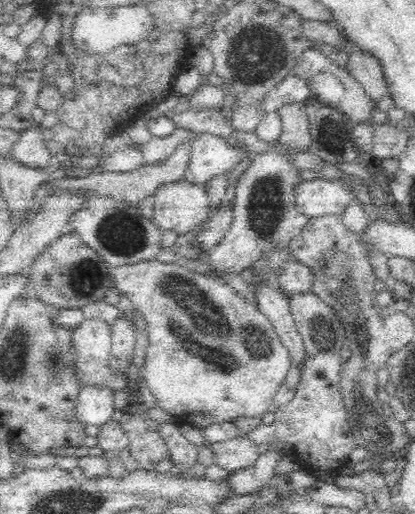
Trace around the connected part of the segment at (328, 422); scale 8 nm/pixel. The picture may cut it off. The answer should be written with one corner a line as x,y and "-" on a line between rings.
298,292
297,294
289,296
290,314
292,315
294,324
296,325
298,334
304,342
304,350
306,350
306,357
302,361
300,367
300,379
298,385
294,389
294,395
281,406
278,406
274,412
274,421
264,424
256,424
250,431
242,431
236,423
224,422
217,425
210,425
208,429
203,430
204,446
211,448
214,443
220,443
237,438
246,438
248,442
258,446
259,444
268,444
272,439
290,445
292,447
291,457
294,457
301,465
301,469
306,473
314,476
322,476
324,473
338,473
342,467
350,464
349,455
358,447
352,436
350,424
348,423
348,412
344,407
344,400
342,400
343,393
341,392
341,368
343,367
342,359
340,358
341,349
346,344
346,337
344,333
344,323
336,315
332,308
323,303
317,295
310,292

